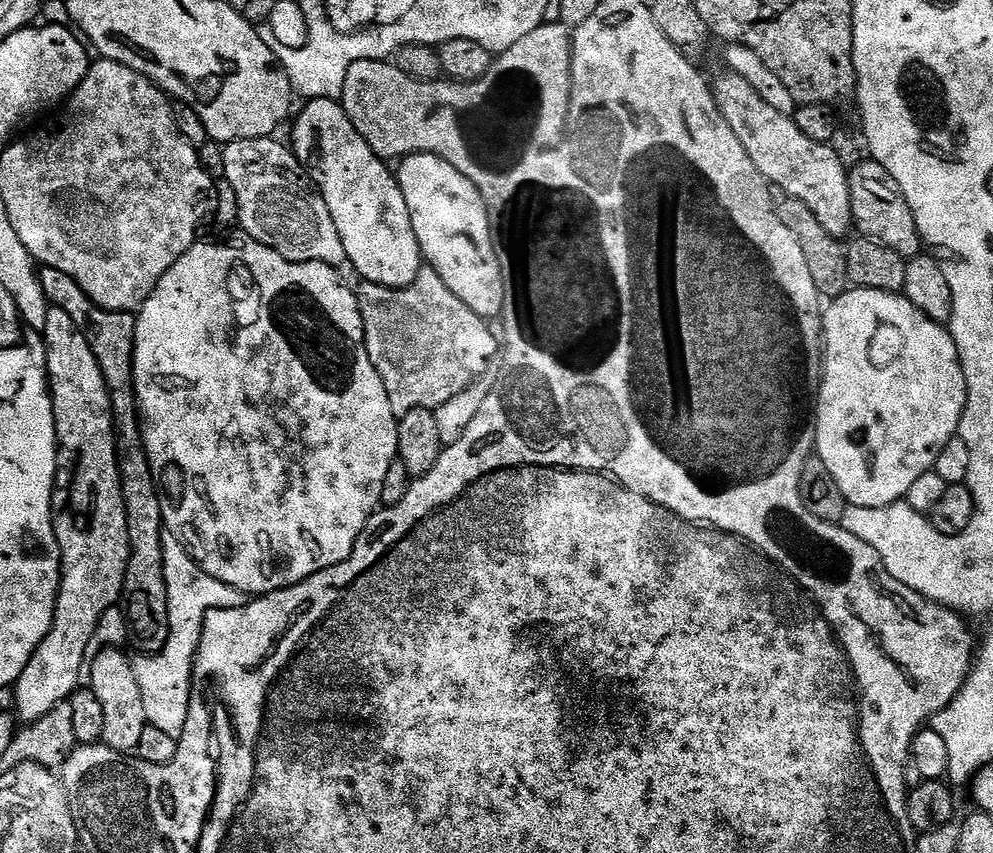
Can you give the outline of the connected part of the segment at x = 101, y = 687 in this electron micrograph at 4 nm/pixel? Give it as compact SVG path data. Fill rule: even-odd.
M104 648L90 660L90 687L92 693L102 702L105 718L103 745L110 750L125 754L135 753L138 738L148 724L146 710L142 710L142 690L138 690L138 678L134 678L132 660L123 656L120 648Z

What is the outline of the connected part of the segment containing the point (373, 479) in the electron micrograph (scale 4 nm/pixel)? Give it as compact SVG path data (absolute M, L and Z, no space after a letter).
M243 234L228 236L221 244L197 242L190 246L190 250L186 250L186 254L182 254L182 258L178 258L178 262L174 262L174 266L170 266L170 270L166 270L166 274L162 274L162 278L158 282L158 286L154 286L150 298L146 298L140 311L135 313L136 333L134 334L134 354L132 355L132 387L136 394L136 407L140 422L140 436L144 440L144 452L148 456L148 461L156 466L153 467L152 476L156 480L156 490L160 494L160 509L164 515L164 528L171 535L184 536L184 540L188 540L188 544L192 544L192 549L188 552L200 563L200 568L206 570L206 574L218 578L218 582L226 582L226 586L234 586L234 590L245 593L252 598L265 596L271 592L281 593L285 590L295 589L296 585L306 578L310 578L330 566L338 566L346 558L350 558L356 540L368 525L368 519L371 518L373 512L381 507L382 482L386 482L386 474L392 463L398 458L396 455L398 450L398 418L390 406L386 386L382 382L378 370L374 370L374 362L370 362L370 354L366 350L366 342L364 341L364 323L356 301L356 293L351 287L348 289L340 281L340 276L336 272L339 271L333 265L322 262L306 262L305 264L290 262L279 256L274 250L262 246L262 242Z

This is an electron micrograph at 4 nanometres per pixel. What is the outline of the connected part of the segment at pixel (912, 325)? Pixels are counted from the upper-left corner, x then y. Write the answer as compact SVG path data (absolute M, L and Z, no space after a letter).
M853 287L831 301L832 304L822 312L822 379L820 394L816 398L816 446L815 455L826 462L826 470L830 470L830 478L838 482L838 490L842 490L844 499L853 508L885 508L891 504L899 504L907 497L912 483L922 474L933 471L938 454L942 454L942 446L950 442L960 431L960 419L966 406L968 391L966 378L958 358L956 343L951 331L945 325L931 320L914 302L910 302L903 294L883 292L873 288Z

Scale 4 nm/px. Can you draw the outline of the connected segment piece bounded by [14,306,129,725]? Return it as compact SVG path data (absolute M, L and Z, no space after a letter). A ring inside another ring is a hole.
M49 307L42 339L47 351L48 386L56 427L57 470L56 487L52 494L52 525L60 547L60 589L56 595L54 622L14 685L14 712L25 725L50 714L54 706L65 703L81 687L80 675L86 672L90 638L94 638L94 630L98 628L98 622L102 622L102 614L113 611L119 605L129 549L124 495L120 489L120 467L116 461L112 398L98 366L98 358L94 358L94 350L90 350L78 326L74 326L74 318L70 318L70 314L61 308Z

